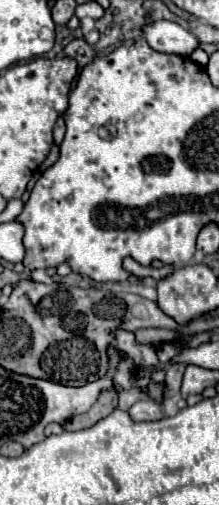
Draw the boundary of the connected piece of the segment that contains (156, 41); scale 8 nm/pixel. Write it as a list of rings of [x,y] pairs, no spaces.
[[[160,20],[160,22],[154,22],[154,24],[146,26],[144,34],[146,34],[148,44],[154,50],[166,52],[166,54],[190,56],[200,46],[200,40],[196,36],[192,36],[180,24],[168,22],[168,20]]]

